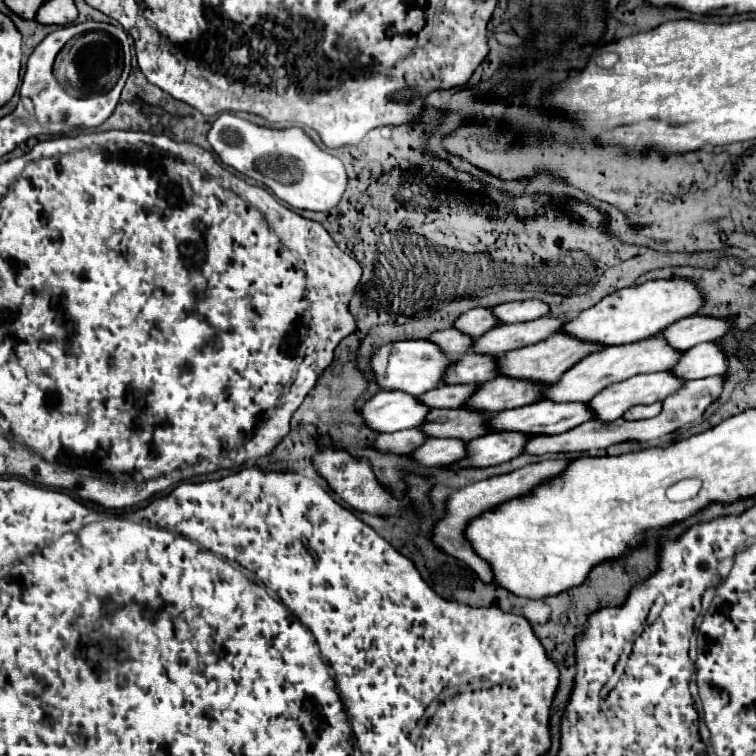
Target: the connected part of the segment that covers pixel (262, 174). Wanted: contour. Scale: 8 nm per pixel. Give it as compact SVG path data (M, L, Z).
M227 112L213 122L209 130L209 144L227 166L267 186L279 200L293 208L331 210L341 202L349 182L343 162L319 148L311 136L297 126L267 128Z

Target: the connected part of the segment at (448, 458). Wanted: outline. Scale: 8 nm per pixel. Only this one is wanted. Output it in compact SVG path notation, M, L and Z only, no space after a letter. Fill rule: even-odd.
M429 438L419 450L413 452L413 458L423 466L453 464L467 458L467 442L459 438Z

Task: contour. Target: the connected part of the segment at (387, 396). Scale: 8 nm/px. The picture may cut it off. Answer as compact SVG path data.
M381 390L361 408L361 414L377 432L397 432L403 428L417 428L425 422L429 406L417 396L401 390Z

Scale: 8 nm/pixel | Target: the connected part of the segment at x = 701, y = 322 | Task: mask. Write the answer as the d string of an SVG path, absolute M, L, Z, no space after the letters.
M693 314L671 324L667 330L663 330L663 336L671 346L677 346L677 350L689 350L697 344L723 338L733 328L735 328L735 322L729 318Z

